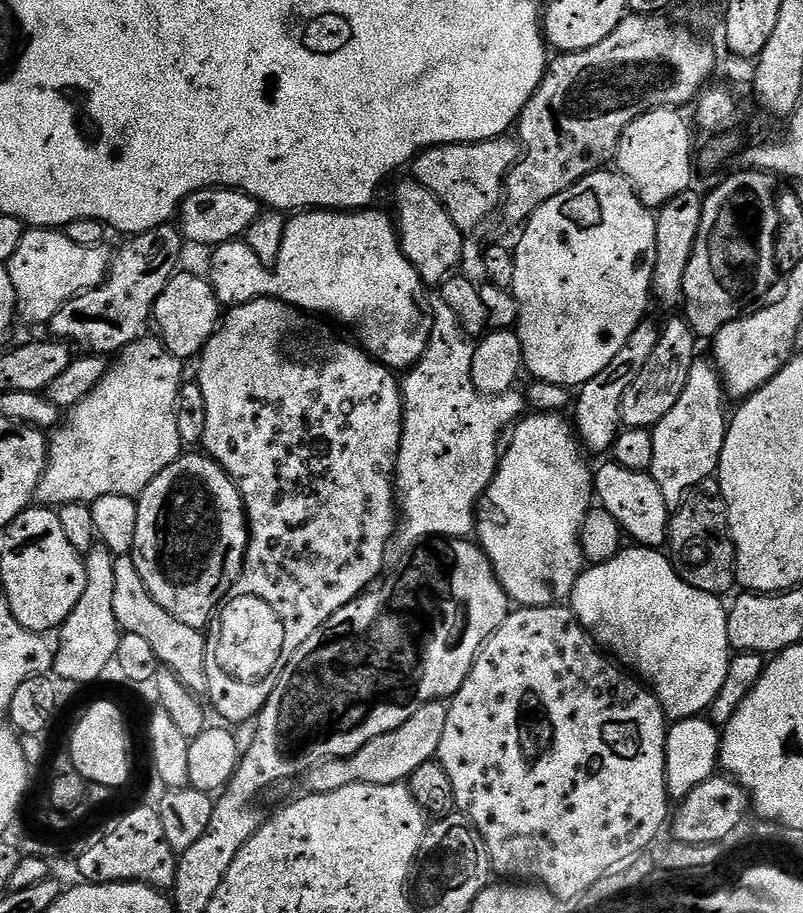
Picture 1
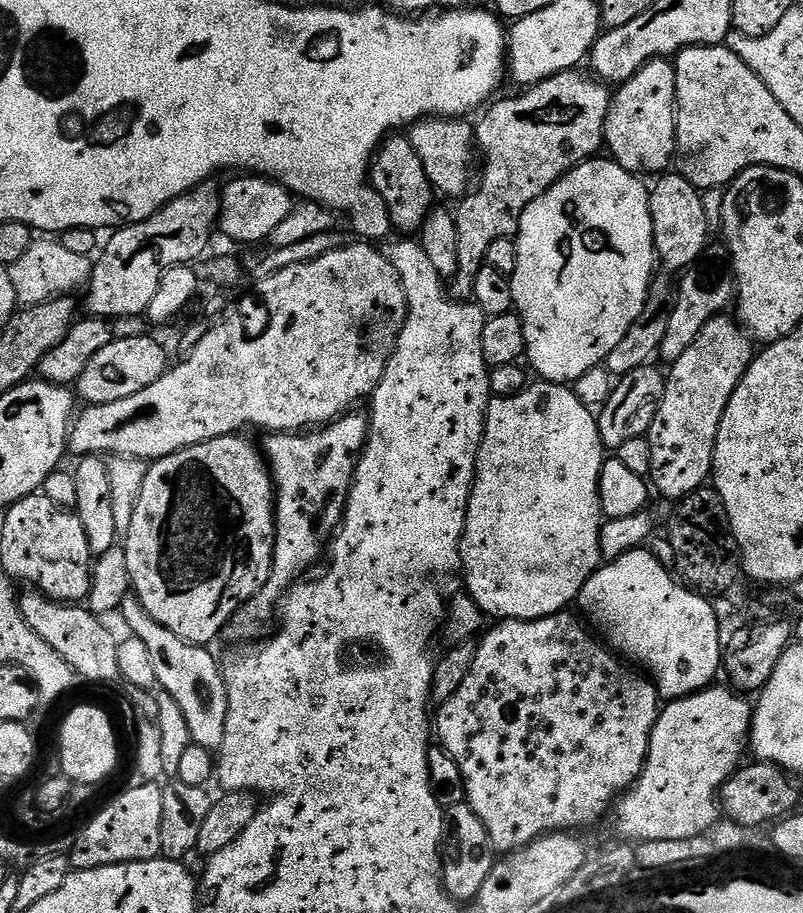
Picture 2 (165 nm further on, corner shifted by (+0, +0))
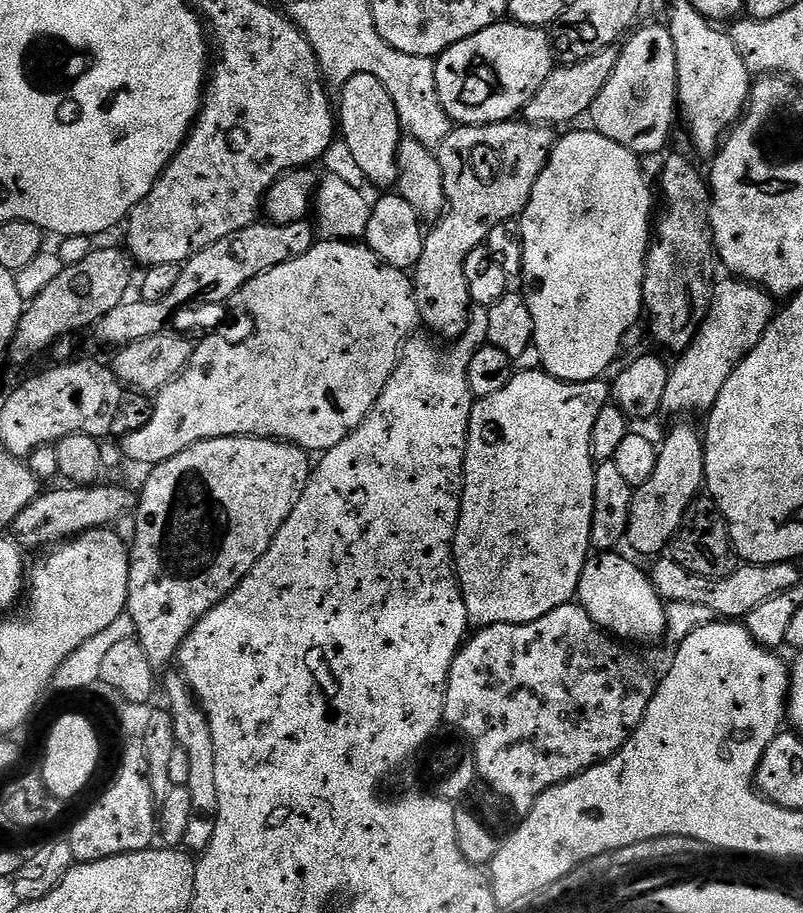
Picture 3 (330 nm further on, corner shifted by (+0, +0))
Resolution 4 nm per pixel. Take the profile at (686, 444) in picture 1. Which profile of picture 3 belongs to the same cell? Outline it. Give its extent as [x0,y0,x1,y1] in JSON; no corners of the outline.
[662,278,778,418]

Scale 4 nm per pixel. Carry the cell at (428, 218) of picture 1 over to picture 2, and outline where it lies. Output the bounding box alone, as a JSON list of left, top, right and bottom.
[370,134,434,234]

